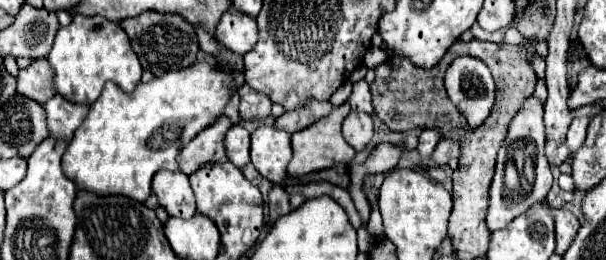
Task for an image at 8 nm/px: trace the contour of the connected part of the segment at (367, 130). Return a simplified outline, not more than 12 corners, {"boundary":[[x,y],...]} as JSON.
{"boundary":[[351,111],[343,121],[343,137],[361,151],[373,137],[373,119]]}

